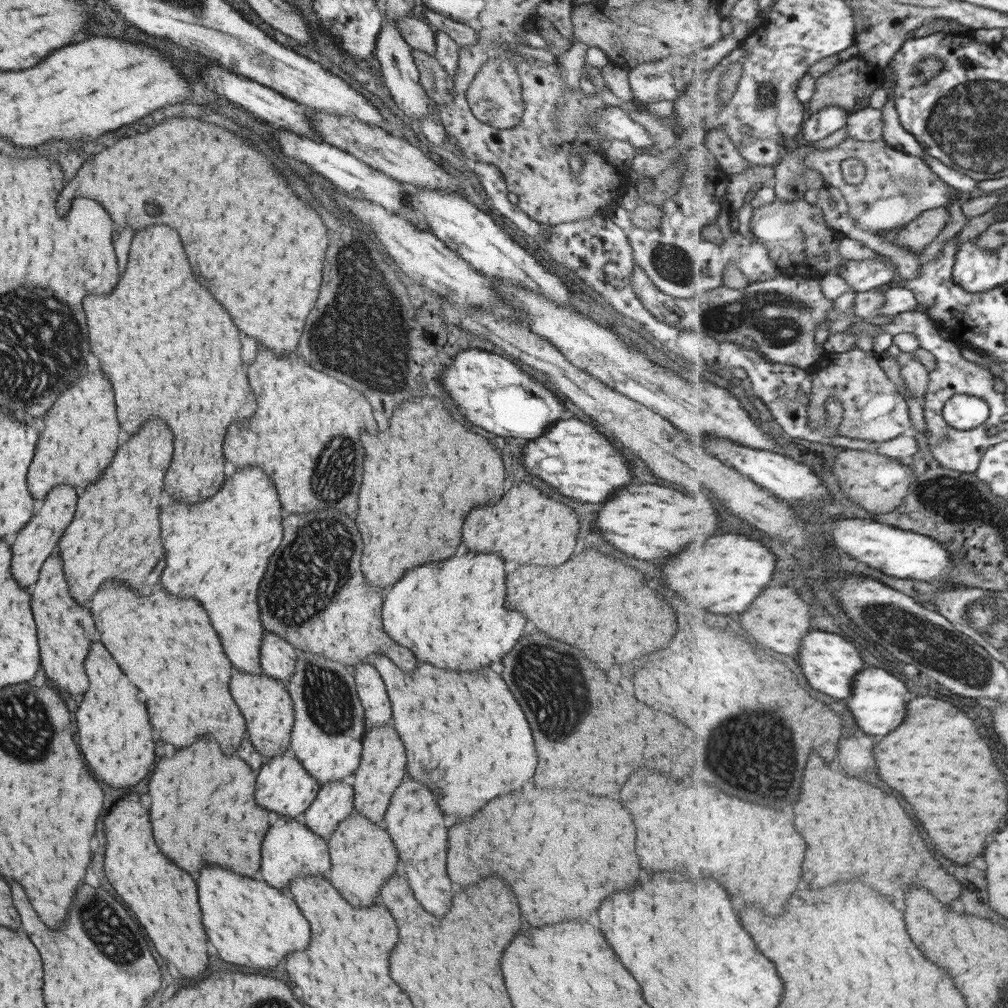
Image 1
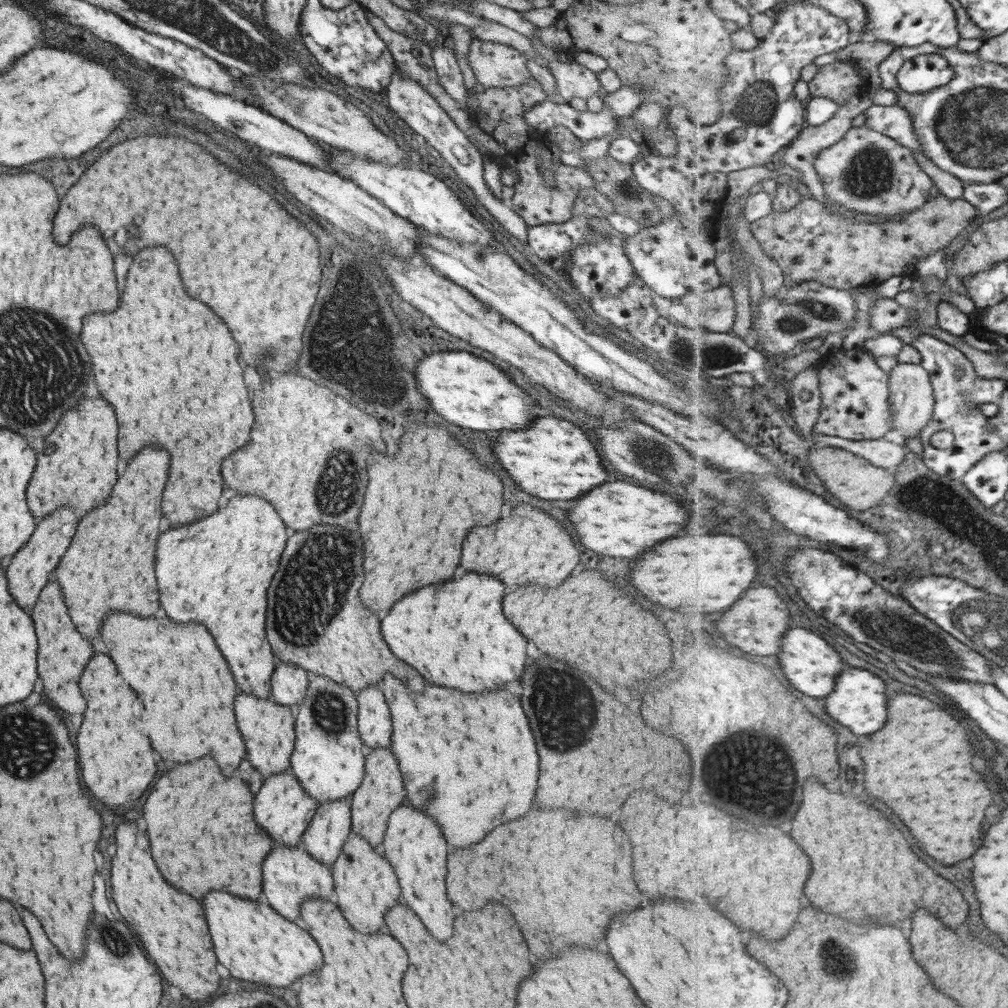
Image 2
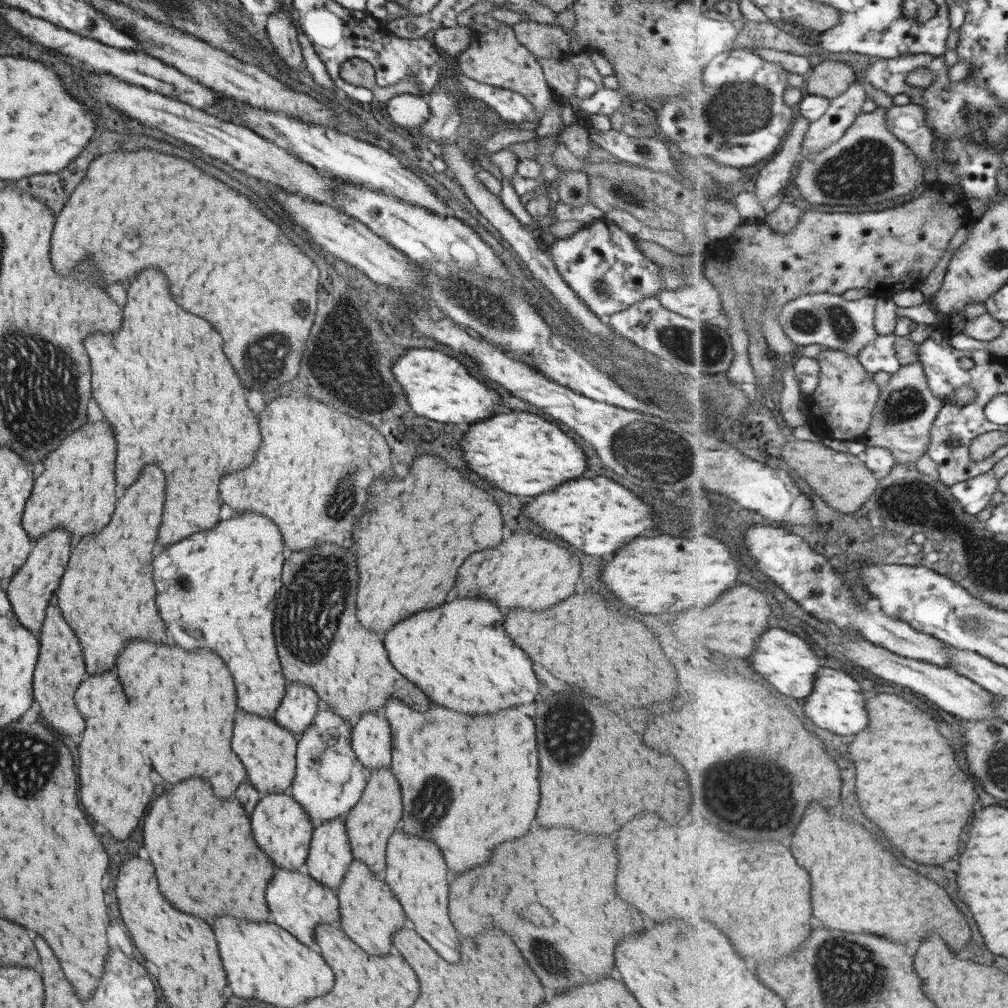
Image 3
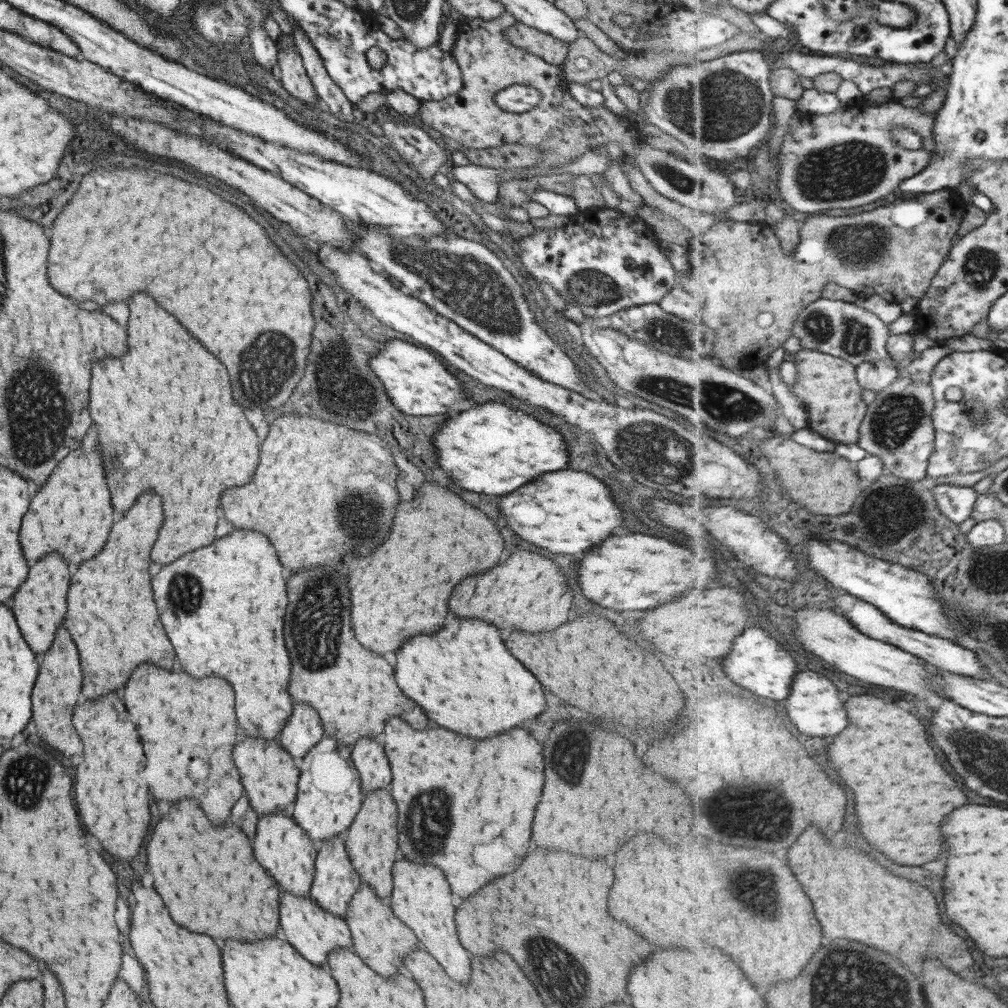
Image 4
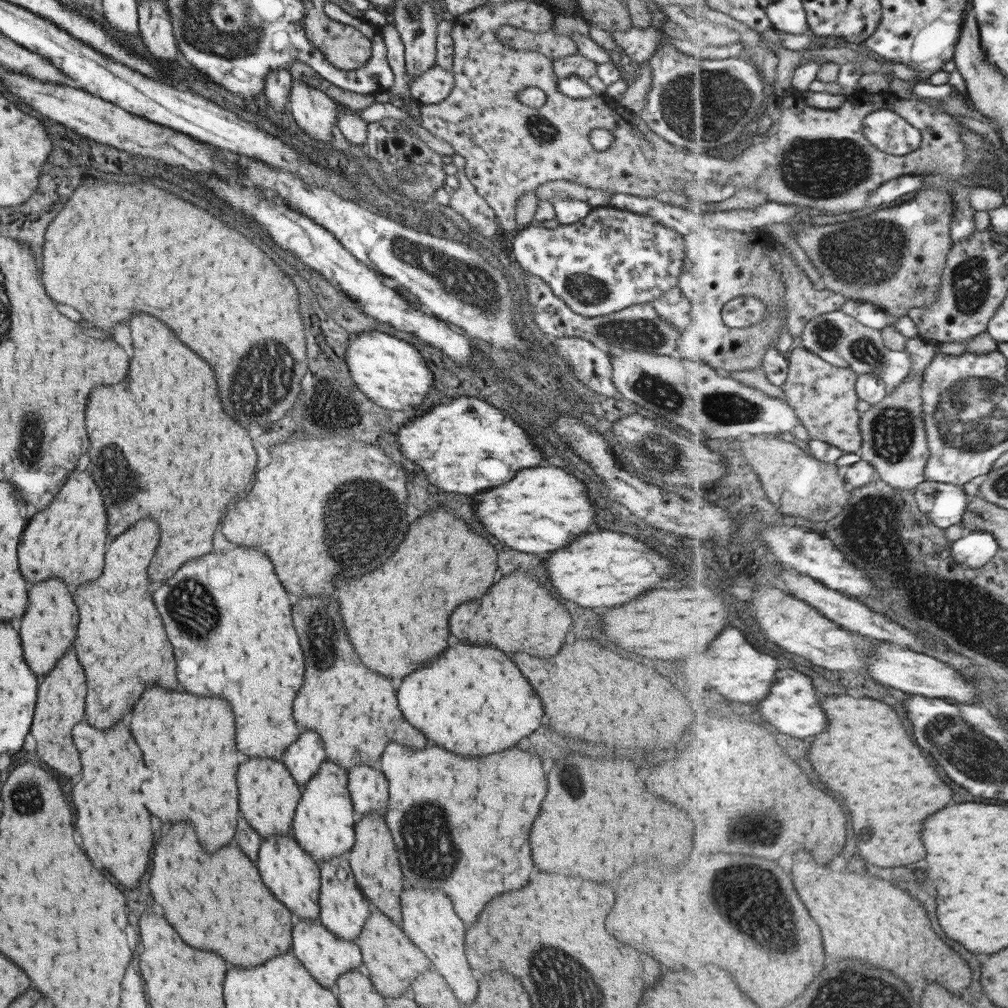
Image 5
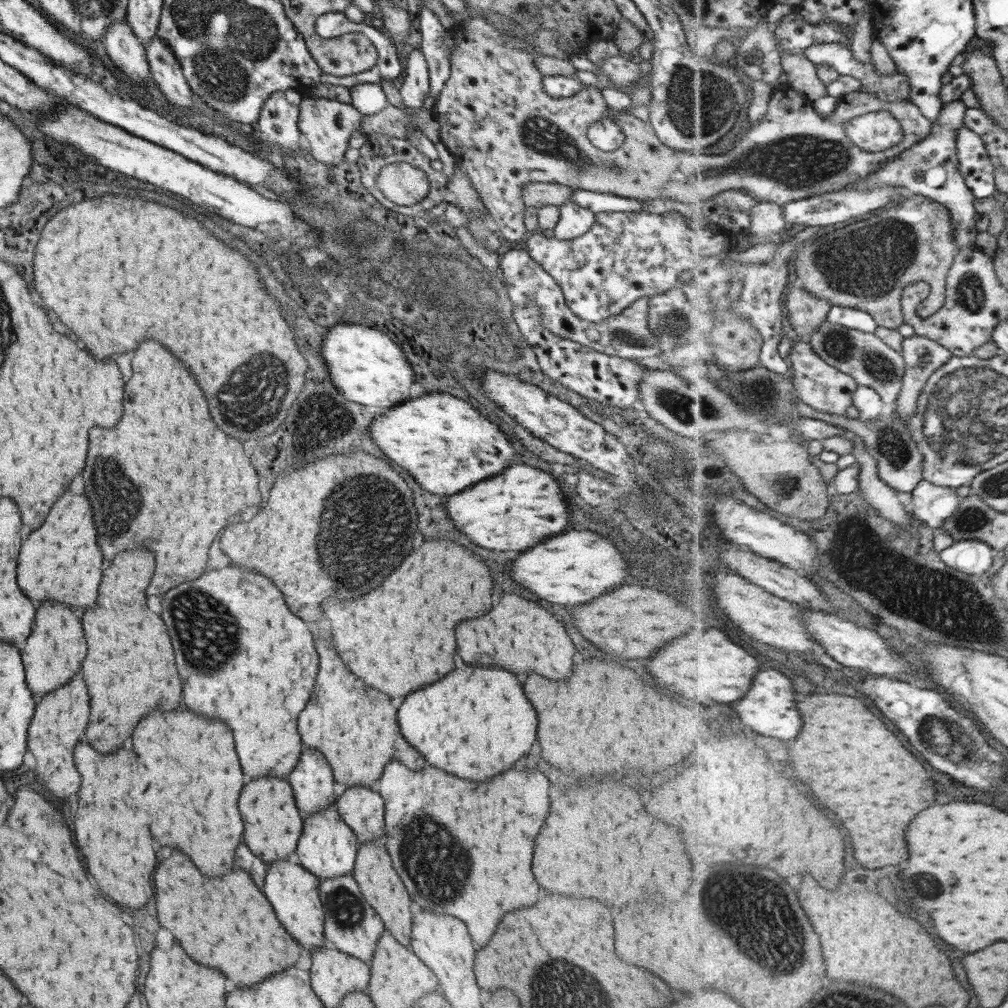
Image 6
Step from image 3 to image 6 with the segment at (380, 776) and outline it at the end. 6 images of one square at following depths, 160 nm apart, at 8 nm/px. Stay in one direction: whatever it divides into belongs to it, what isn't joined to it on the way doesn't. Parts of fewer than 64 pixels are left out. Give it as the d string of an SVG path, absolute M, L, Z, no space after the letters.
M374 838L369 842L361 842L355 855L354 867L351 875L358 884L363 898L369 906L379 915L384 924L384 930L403 946L410 948L410 930L412 925L410 910L410 898L403 884L399 882L395 870L391 868L391 859L386 848L379 846L380 838Z

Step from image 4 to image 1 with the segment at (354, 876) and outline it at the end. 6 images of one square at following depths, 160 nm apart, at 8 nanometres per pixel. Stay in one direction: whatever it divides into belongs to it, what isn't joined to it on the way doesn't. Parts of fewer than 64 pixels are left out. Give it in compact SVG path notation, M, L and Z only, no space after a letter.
M350 779L332 780L318 787L313 802L301 814L302 823L326 842L335 827L352 812Z

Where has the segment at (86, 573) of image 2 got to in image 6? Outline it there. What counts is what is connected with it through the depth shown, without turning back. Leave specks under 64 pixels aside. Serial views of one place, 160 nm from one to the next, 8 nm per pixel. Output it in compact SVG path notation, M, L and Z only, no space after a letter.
M119 552L111 566L103 570L95 608L83 614L87 656L81 664L81 672L91 704L85 736L99 754L121 748L133 726L149 710L173 710L181 700L181 680L173 666L169 636L161 618L145 606L143 592L151 574L153 556L149 552Z

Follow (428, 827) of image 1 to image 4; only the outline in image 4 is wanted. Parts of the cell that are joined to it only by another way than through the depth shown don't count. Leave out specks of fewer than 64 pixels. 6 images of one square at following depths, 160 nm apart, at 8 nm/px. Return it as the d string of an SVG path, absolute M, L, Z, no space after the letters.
M396 859L392 866L392 891L389 900L393 914L411 929L419 944L423 944L423 948L441 964L445 974L451 980L465 984L469 980L469 954L457 942L451 894L441 872L437 868L421 868L409 864L407 860Z

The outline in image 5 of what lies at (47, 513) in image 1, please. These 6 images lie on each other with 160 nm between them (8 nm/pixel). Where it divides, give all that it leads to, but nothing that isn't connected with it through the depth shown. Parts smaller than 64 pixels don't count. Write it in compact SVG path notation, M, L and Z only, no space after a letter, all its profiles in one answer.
M57 578L43 580L41 584L31 586L29 592L33 592L33 594L29 594L27 612L21 618L19 638L21 638L25 664L29 666L29 670L35 676L41 676L41 674L49 674L53 670L55 662L71 646L71 642L75 638L75 628L77 628L77 610L73 606L65 586Z

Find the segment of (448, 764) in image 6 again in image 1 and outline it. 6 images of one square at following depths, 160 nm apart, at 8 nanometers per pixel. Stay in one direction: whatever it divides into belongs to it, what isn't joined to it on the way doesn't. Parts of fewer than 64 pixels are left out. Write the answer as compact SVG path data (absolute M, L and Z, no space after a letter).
M463 554L405 572L383 600L382 629L421 662L445 670L477 670L499 662L519 640L525 618L503 608L503 564L493 554Z

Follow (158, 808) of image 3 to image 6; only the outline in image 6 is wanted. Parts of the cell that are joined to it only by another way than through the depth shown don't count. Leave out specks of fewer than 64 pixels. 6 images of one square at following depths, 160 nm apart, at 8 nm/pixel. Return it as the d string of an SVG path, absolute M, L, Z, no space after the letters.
M175 850L157 866L153 884L159 924L173 934L191 960L217 968L237 988L249 988L273 972L293 966L302 953L301 946L281 928L269 902L243 870L233 870L219 880L209 880L197 872L187 856Z

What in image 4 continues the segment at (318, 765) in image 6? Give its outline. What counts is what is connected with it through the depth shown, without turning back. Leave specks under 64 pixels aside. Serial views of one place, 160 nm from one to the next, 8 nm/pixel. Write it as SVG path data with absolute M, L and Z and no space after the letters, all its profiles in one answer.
M295 704L285 726L280 730L277 741L295 760L304 758L319 739L324 735L322 724L317 712L309 706Z

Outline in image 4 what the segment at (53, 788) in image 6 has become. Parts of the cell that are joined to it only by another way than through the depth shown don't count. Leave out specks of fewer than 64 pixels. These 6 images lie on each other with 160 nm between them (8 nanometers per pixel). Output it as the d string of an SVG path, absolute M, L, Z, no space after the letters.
M57 628L55 640L43 656L43 666L39 668L35 686L31 690L31 714L33 714L33 724L37 720L37 736L63 756L73 756L81 754L81 742L71 726L71 710L77 704L79 692L81 692L81 672L77 664L77 650L75 644L71 642L69 634L63 628Z

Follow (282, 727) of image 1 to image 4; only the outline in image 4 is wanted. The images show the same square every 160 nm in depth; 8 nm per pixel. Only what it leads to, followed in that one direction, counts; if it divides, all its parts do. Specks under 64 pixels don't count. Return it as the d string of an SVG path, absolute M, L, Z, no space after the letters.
M241 740L233 748L233 764L239 772L245 796L249 800L249 806L253 806L253 812L257 814L274 814L274 812L288 811L288 807L294 801L297 793L298 767L286 750L277 742L265 742L265 740Z

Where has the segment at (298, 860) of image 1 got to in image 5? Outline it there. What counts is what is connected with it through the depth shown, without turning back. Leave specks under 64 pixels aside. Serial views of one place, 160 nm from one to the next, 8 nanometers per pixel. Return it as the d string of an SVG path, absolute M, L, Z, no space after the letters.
M294 918L291 927L290 952L323 988L334 989L336 980L346 972L362 969L359 947L355 942L337 938L316 920Z

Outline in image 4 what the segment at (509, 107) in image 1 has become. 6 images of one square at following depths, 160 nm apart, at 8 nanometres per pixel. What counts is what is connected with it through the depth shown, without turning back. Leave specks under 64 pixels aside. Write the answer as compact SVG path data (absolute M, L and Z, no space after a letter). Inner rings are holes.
M504 11L496 19L468 19L463 17L456 25L456 39L449 53L458 64L460 75L462 76L463 86L450 97L438 101L429 101L425 105L421 105L417 112L418 119L431 126L433 130L437 130L442 134L442 141L450 143L455 140L457 144L465 148L479 150L501 146L503 143L526 143L527 146L538 148L543 157L539 163L529 168L519 167L518 169L501 169L497 175L497 183L504 183L513 179L527 179L529 174L536 172L544 172L548 168L566 169L567 164L572 160L579 158L595 146L603 146L607 142L617 142L619 150L621 150L623 160L636 166L634 163L634 150L638 148L637 142L641 143L642 137L634 123L631 123L615 113L609 111L604 105L587 108L579 104L568 93L568 87L561 75L560 66L547 64L543 59L535 56L523 49L511 45L502 35L502 30L507 28L515 18L507 11ZM511 85L527 85L532 86L540 92L540 101L533 109L524 113L512 113L504 111L494 103L493 97L495 92L503 90Z

